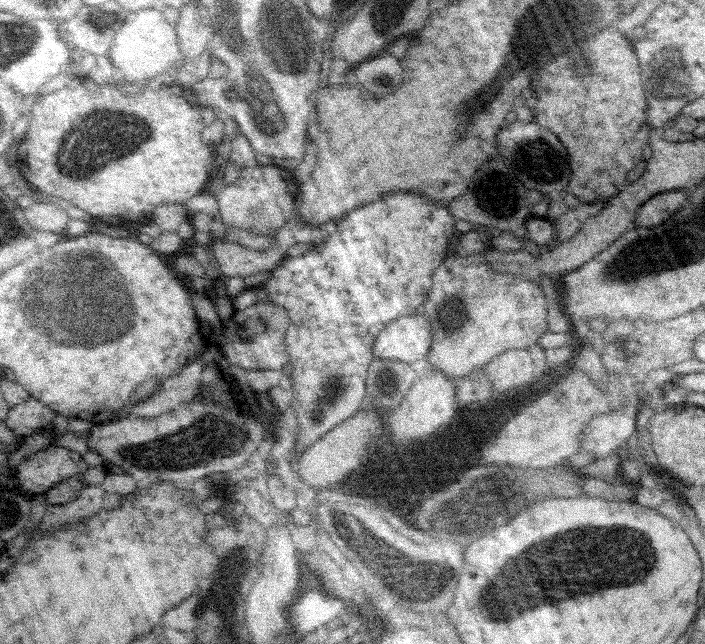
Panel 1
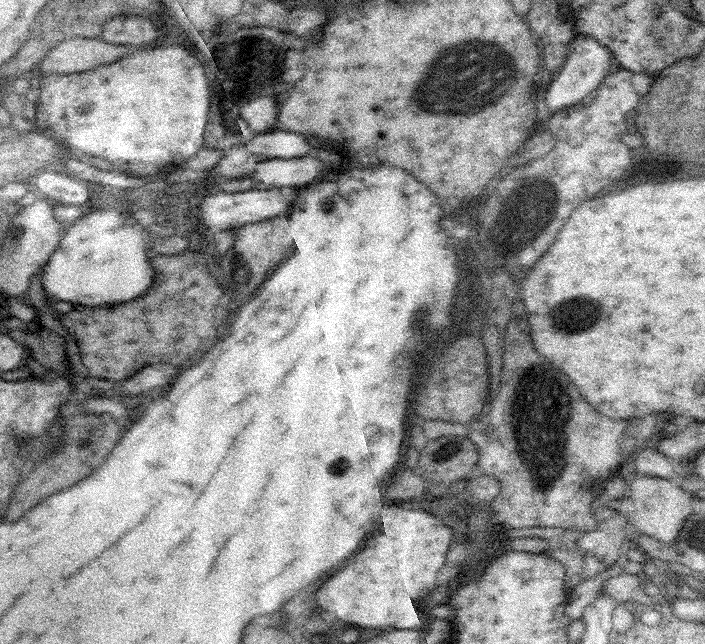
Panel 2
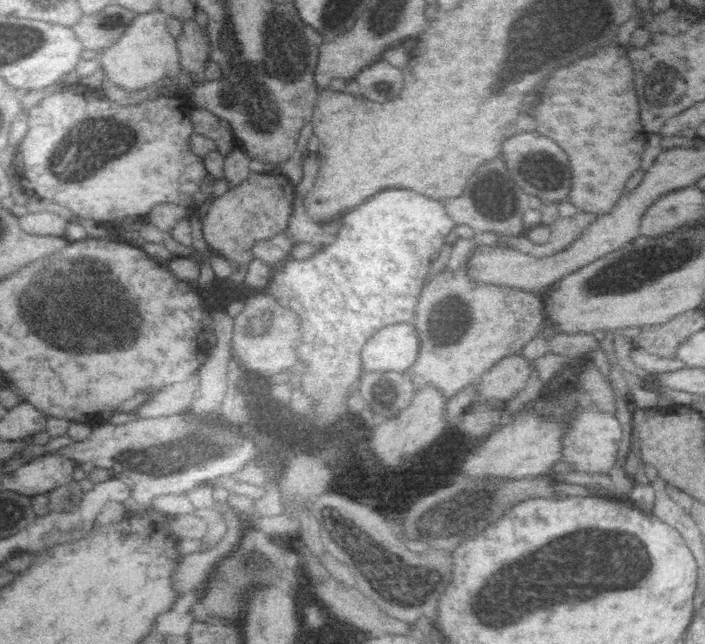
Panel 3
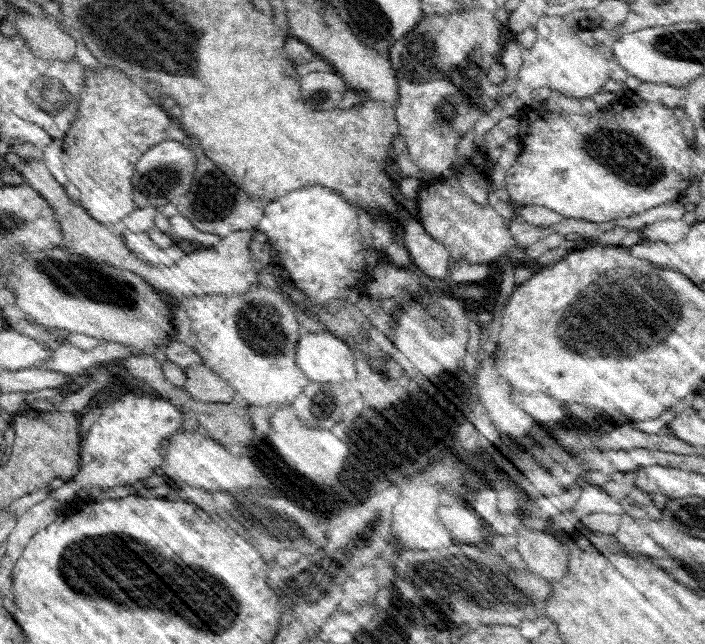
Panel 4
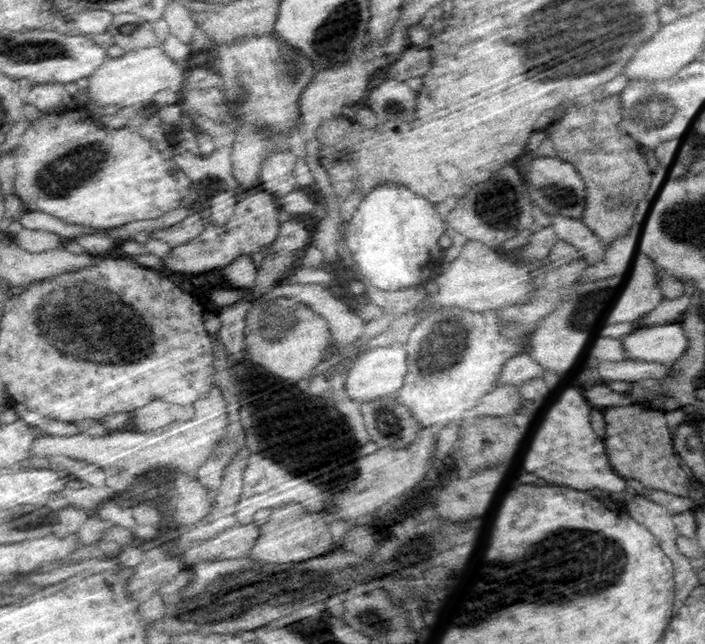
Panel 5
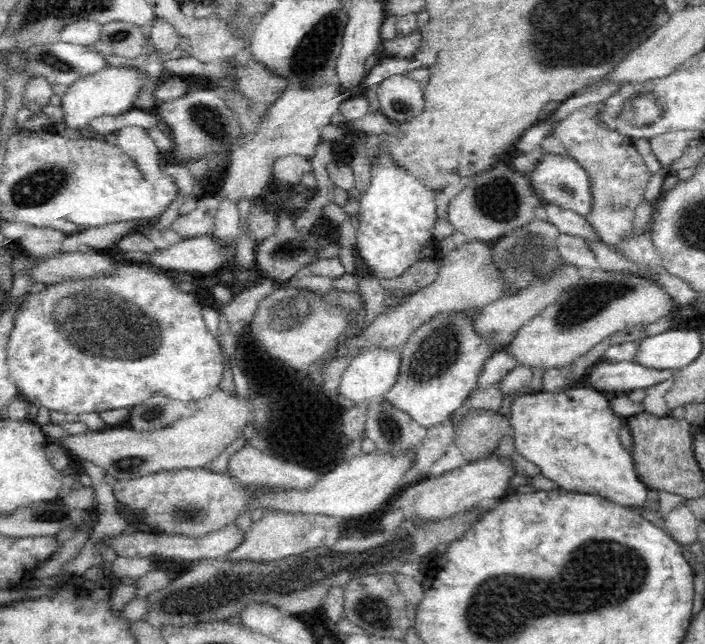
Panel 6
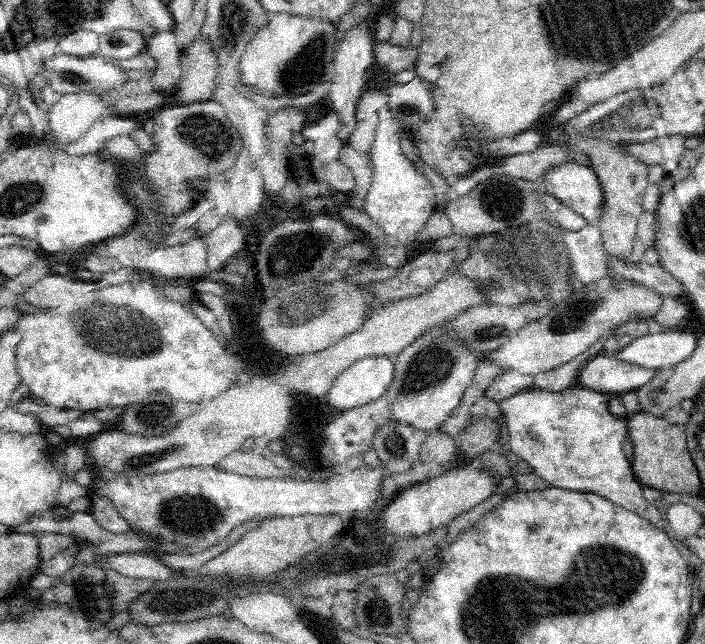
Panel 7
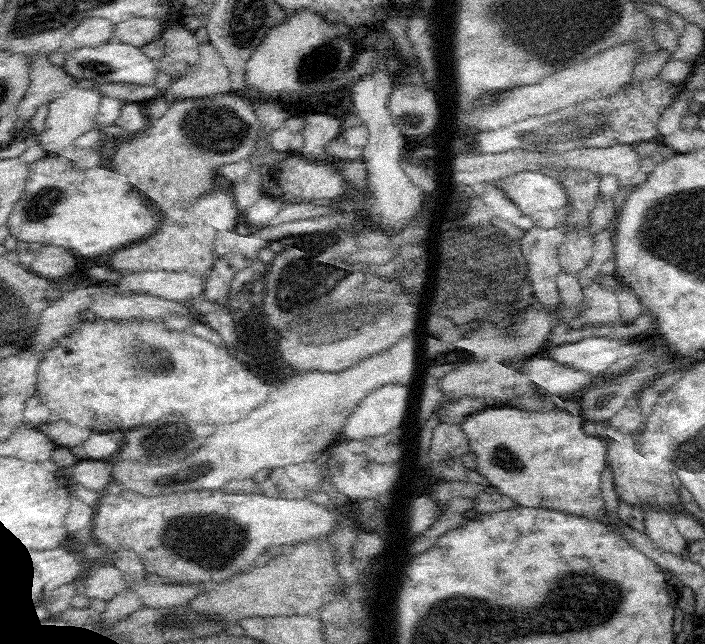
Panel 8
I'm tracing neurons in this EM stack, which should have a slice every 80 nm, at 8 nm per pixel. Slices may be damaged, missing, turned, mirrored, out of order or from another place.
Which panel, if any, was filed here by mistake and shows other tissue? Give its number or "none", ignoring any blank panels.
2

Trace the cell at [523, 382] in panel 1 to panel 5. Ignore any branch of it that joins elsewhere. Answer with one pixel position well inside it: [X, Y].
[505, 400]

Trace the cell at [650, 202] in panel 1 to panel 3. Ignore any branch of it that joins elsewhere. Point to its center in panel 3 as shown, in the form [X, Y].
[687, 206]

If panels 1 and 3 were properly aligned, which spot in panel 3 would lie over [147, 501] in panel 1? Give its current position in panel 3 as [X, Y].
[147, 501]

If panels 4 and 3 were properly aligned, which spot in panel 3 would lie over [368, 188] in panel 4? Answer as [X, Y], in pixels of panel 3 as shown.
[336, 188]

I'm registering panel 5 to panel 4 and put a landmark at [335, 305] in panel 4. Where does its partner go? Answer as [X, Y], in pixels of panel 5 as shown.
[375, 308]

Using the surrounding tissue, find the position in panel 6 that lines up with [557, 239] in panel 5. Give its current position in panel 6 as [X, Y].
[558, 227]

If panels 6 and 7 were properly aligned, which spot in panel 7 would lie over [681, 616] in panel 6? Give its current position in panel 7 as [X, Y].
[685, 612]

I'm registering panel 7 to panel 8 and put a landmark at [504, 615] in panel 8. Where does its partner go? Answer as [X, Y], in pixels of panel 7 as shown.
[533, 599]

